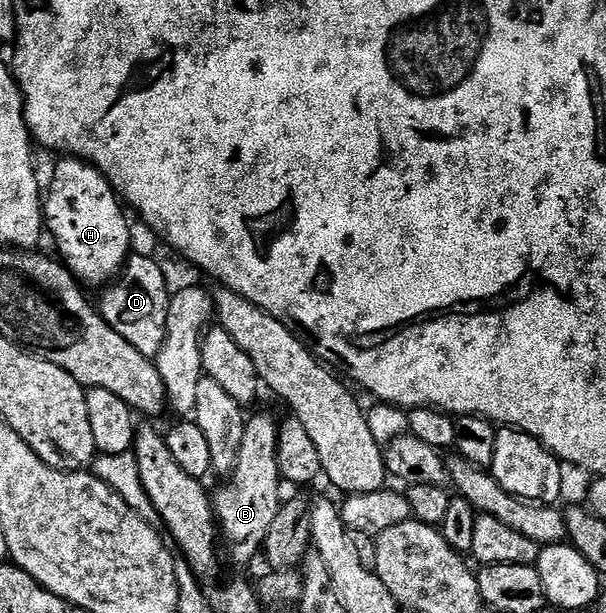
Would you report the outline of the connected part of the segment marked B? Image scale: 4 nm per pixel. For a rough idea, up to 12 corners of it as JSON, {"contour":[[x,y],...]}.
{"contour":[[269,413],[250,416],[211,497],[223,549],[237,565],[262,552],[283,502]]}

